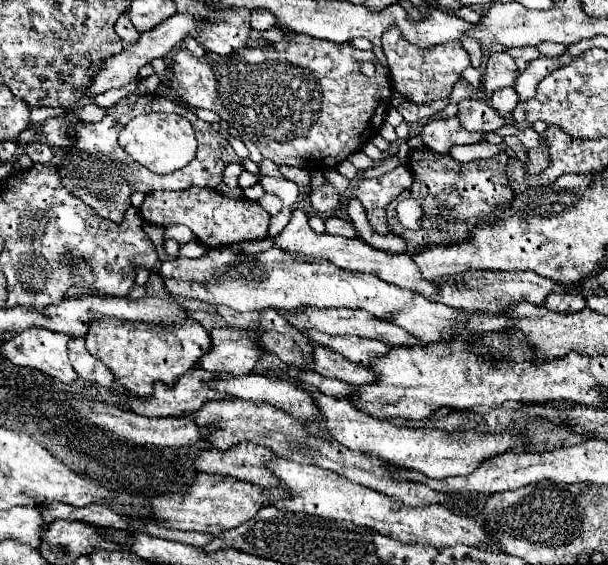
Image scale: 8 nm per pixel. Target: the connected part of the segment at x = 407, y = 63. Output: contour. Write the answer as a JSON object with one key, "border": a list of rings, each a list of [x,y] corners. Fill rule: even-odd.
{"border":[[[389,30],[381,36],[383,52],[391,70],[393,86],[397,92],[401,92],[407,100],[415,104],[429,104],[441,98],[447,98],[459,80],[459,74],[471,66],[469,54],[463,50],[457,42],[447,42],[443,46],[435,46],[431,50],[421,50],[417,46],[411,46],[405,38],[401,38],[399,32]]]}

